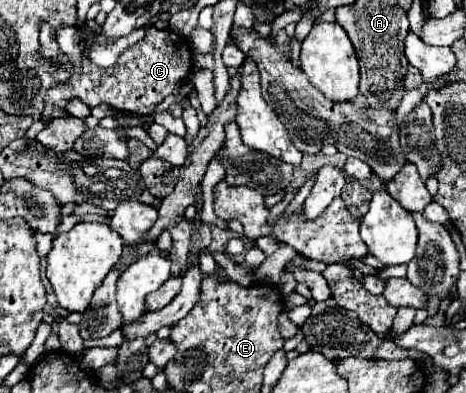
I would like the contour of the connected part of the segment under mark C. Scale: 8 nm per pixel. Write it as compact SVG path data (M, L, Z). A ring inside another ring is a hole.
M40 24L40 56L46 58L50 64L64 66L70 72L70 76L68 76L68 80L64 84L54 84L52 88L48 88L46 108L42 112L42 120L44 120L46 126L52 122L54 110L56 108L66 110L68 102L74 100L74 98L80 98L90 108L94 108L98 104L108 104L110 108L126 112L126 114L150 116L152 110L168 94L172 94L172 90L192 70L192 52L190 52L190 46L188 46L186 38L176 36L170 30L158 30L154 26L146 30L146 36L140 42L136 42L130 48L126 48L118 56L118 60L116 60L114 66L100 68L100 66L94 66L88 58L82 58L82 68L78 72L78 70L72 68L70 60L60 50L52 26L50 24Z

